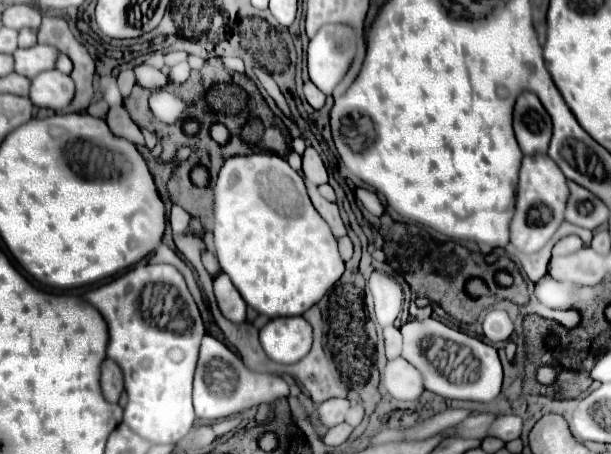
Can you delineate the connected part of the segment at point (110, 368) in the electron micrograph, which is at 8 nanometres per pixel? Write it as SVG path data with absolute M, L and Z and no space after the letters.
M104 360L104 366L102 366L102 392L104 392L104 398L108 402L118 402L122 390L124 390L124 378L122 378L122 370L120 366L114 362L114 360Z

